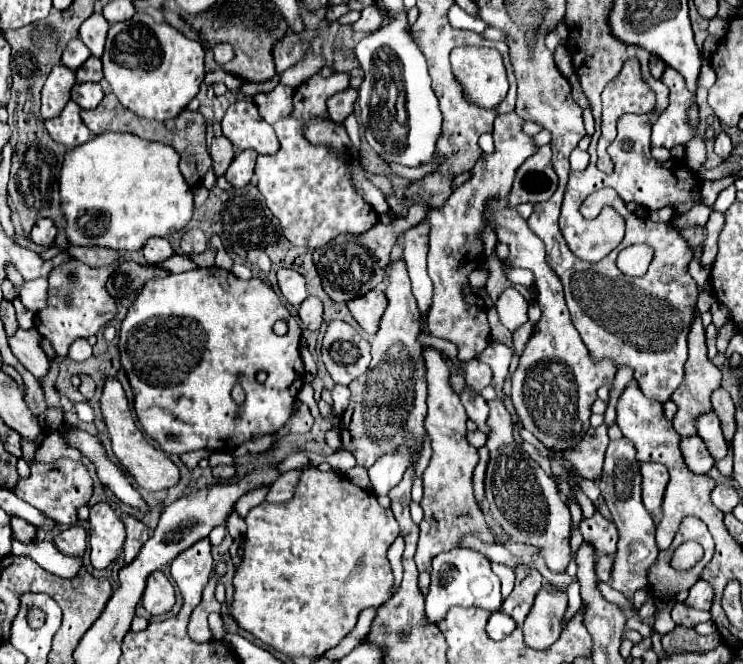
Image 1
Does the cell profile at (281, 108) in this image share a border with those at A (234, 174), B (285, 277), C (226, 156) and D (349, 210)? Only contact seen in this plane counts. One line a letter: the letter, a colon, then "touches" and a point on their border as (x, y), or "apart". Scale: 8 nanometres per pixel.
A: apart
B: apart
C: apart
D: touches (291, 113)

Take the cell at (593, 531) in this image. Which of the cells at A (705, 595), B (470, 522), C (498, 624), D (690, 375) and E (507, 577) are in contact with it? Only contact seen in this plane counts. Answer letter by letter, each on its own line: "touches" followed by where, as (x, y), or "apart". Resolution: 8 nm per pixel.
A: apart
B: apart
C: apart
D: apart
E: apart

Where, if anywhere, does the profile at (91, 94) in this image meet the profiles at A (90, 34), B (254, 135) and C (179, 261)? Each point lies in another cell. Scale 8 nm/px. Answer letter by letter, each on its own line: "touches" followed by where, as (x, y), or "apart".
A: apart
B: apart
C: apart

